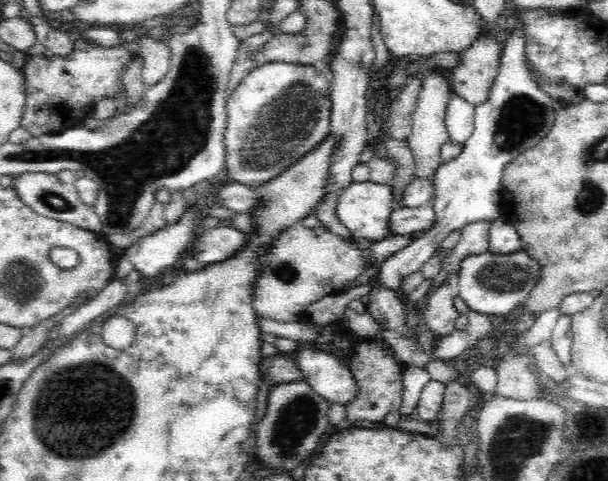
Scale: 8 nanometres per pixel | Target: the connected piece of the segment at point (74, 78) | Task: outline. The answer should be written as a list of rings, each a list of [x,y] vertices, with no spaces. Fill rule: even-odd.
[[[79,35],[73,36],[73,53],[67,57],[45,54],[27,56],[22,71],[27,90],[22,127],[29,130],[32,136],[38,136],[79,126],[86,119],[86,113],[95,109],[100,99],[114,99],[118,91],[121,91],[119,96],[125,93],[121,72],[133,57],[129,50],[104,48]]]

